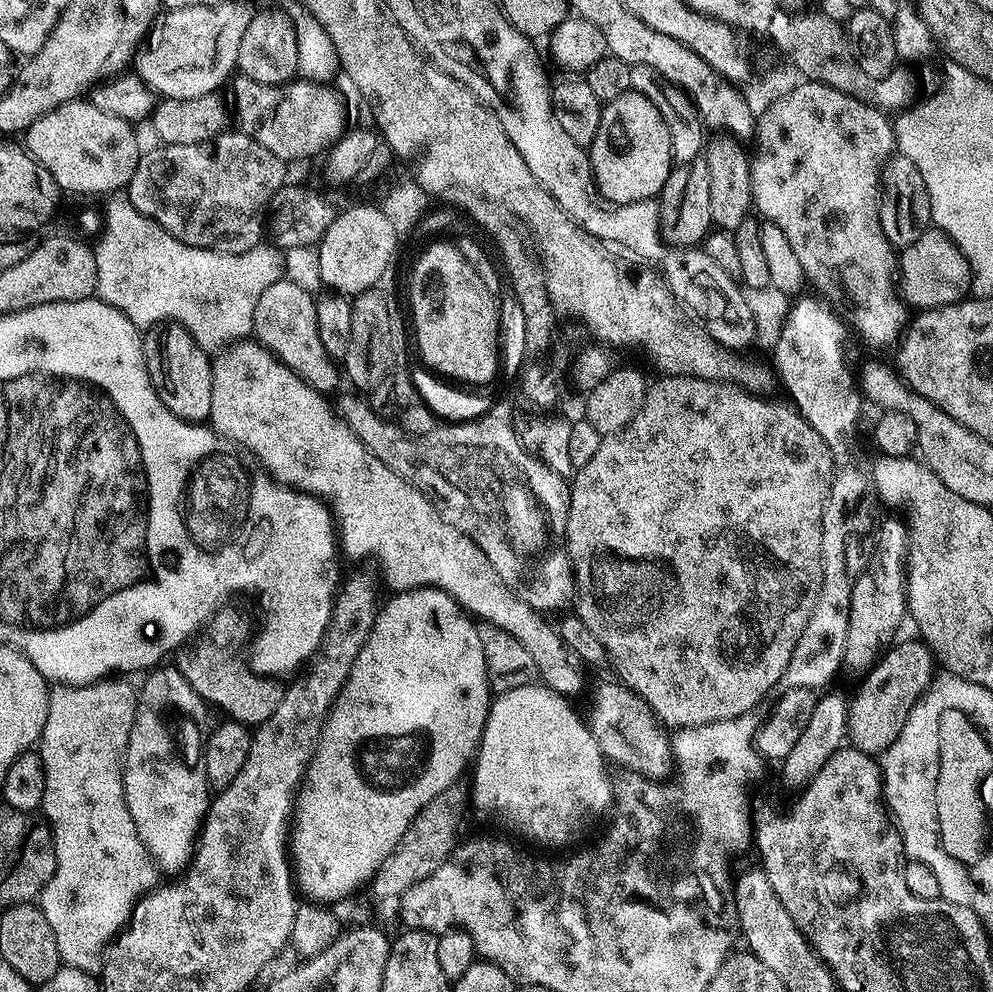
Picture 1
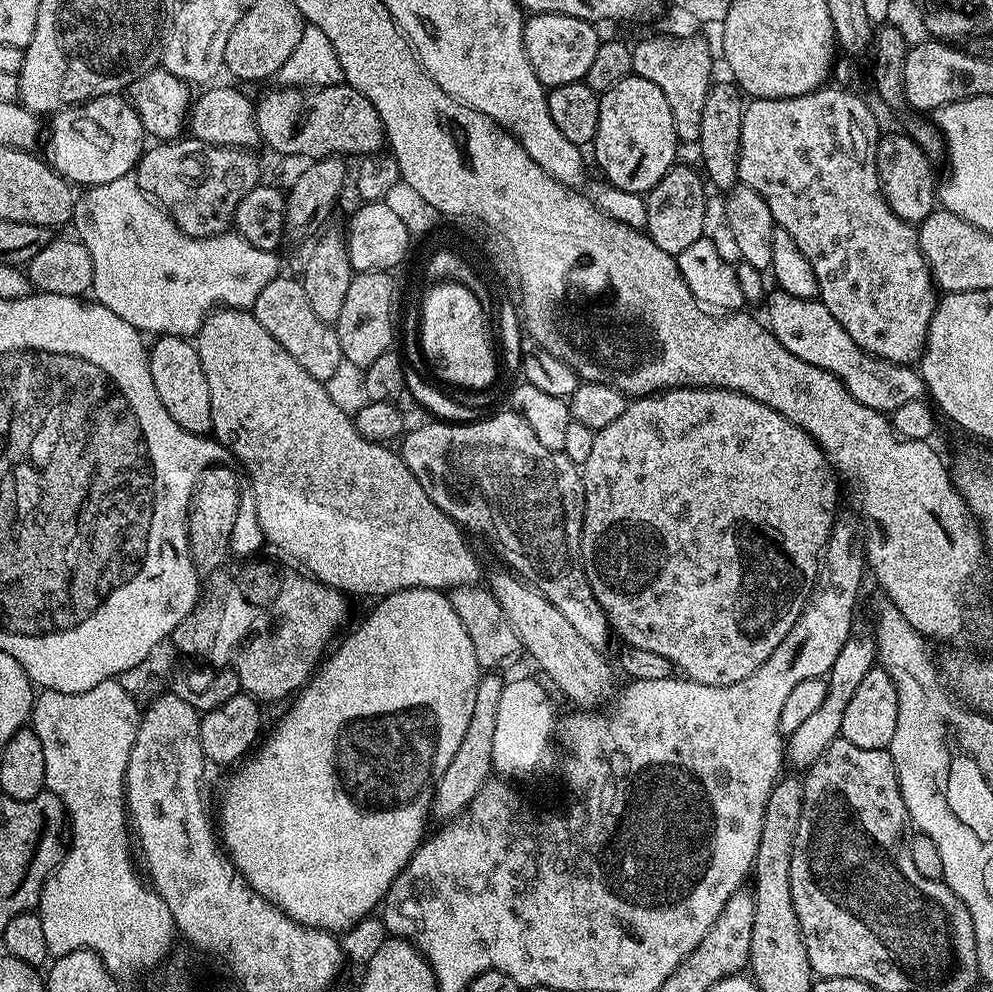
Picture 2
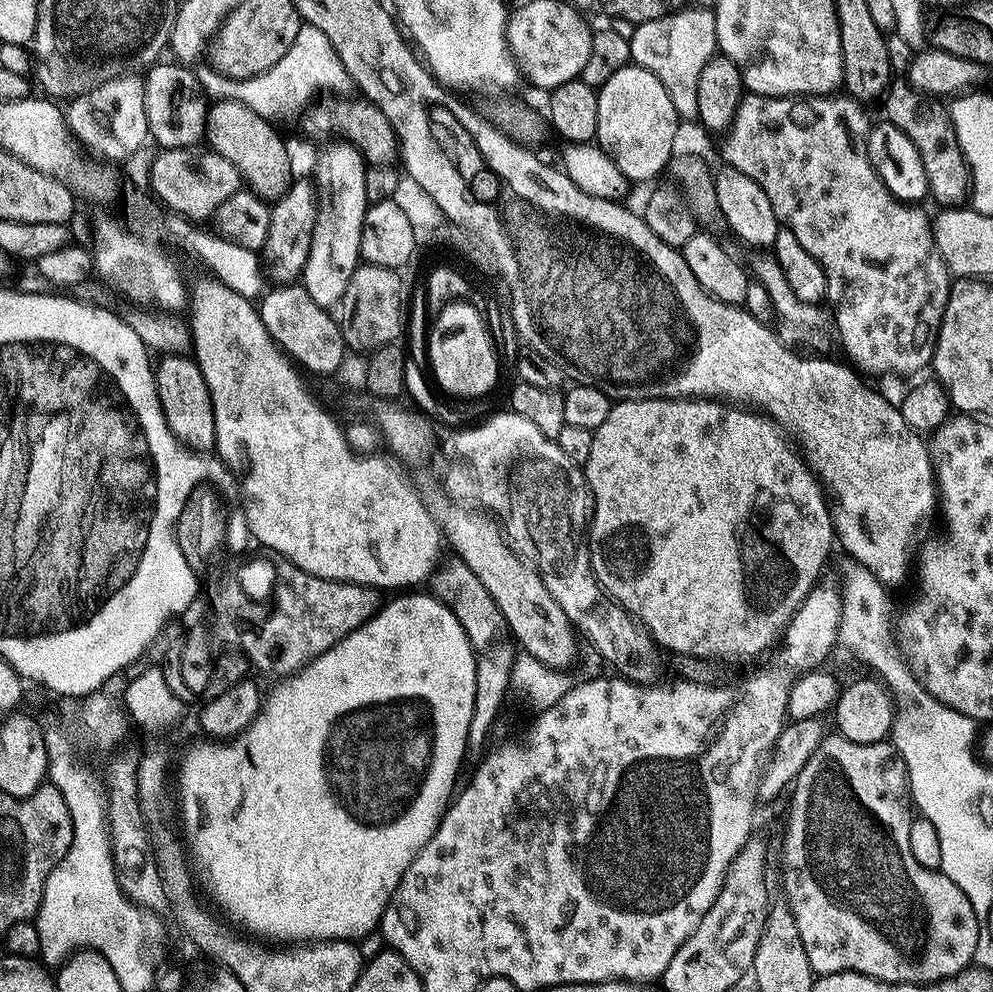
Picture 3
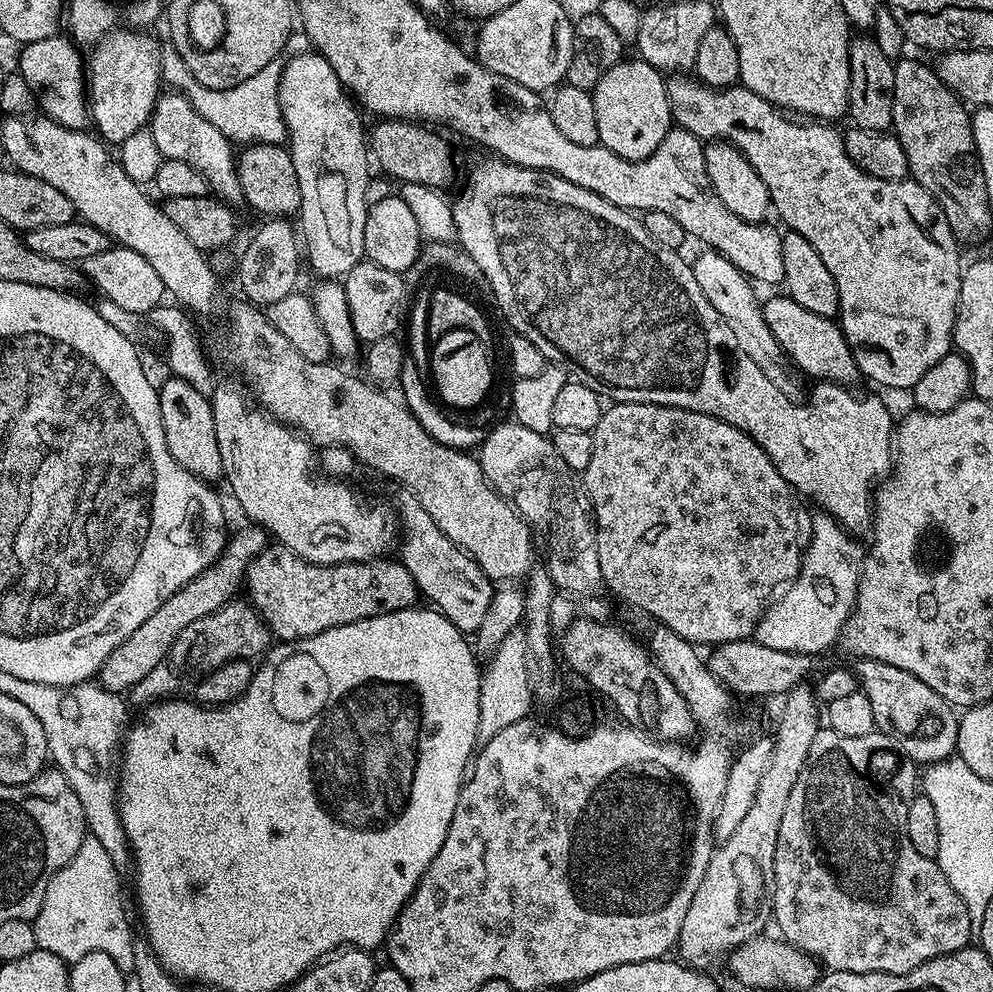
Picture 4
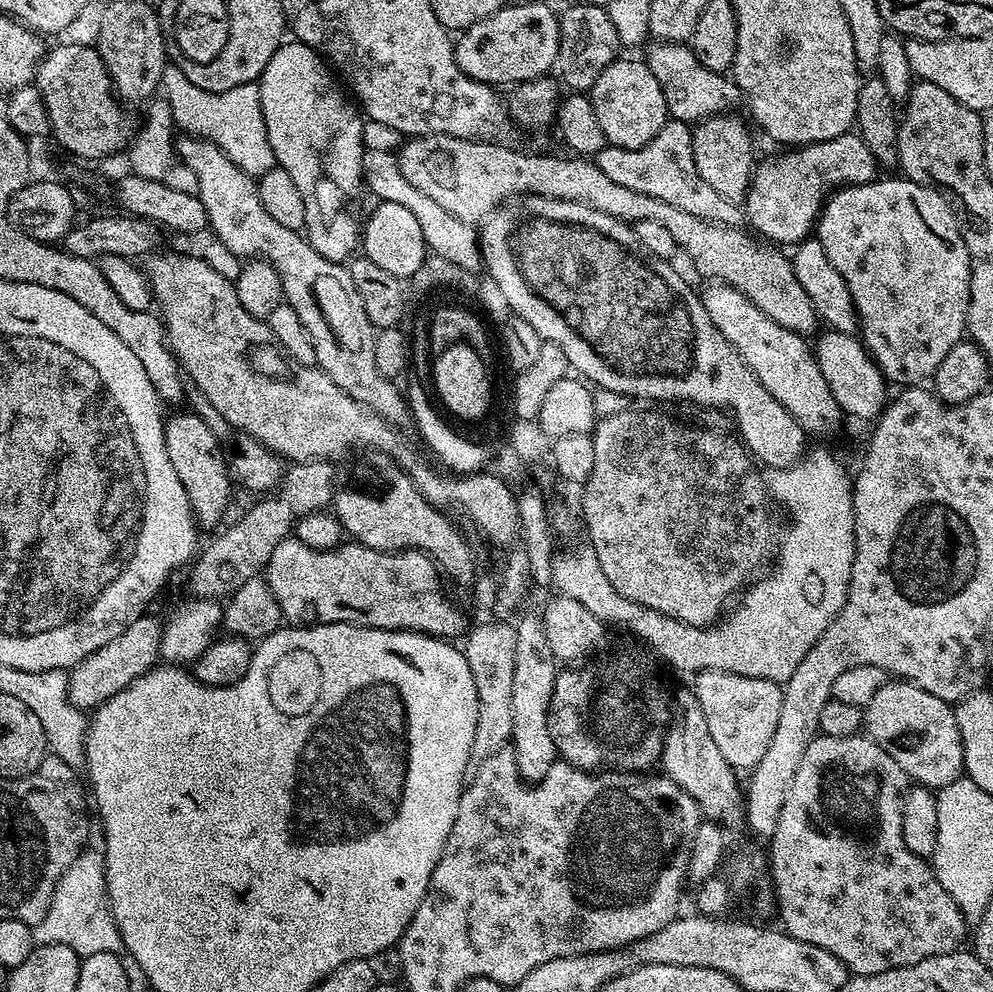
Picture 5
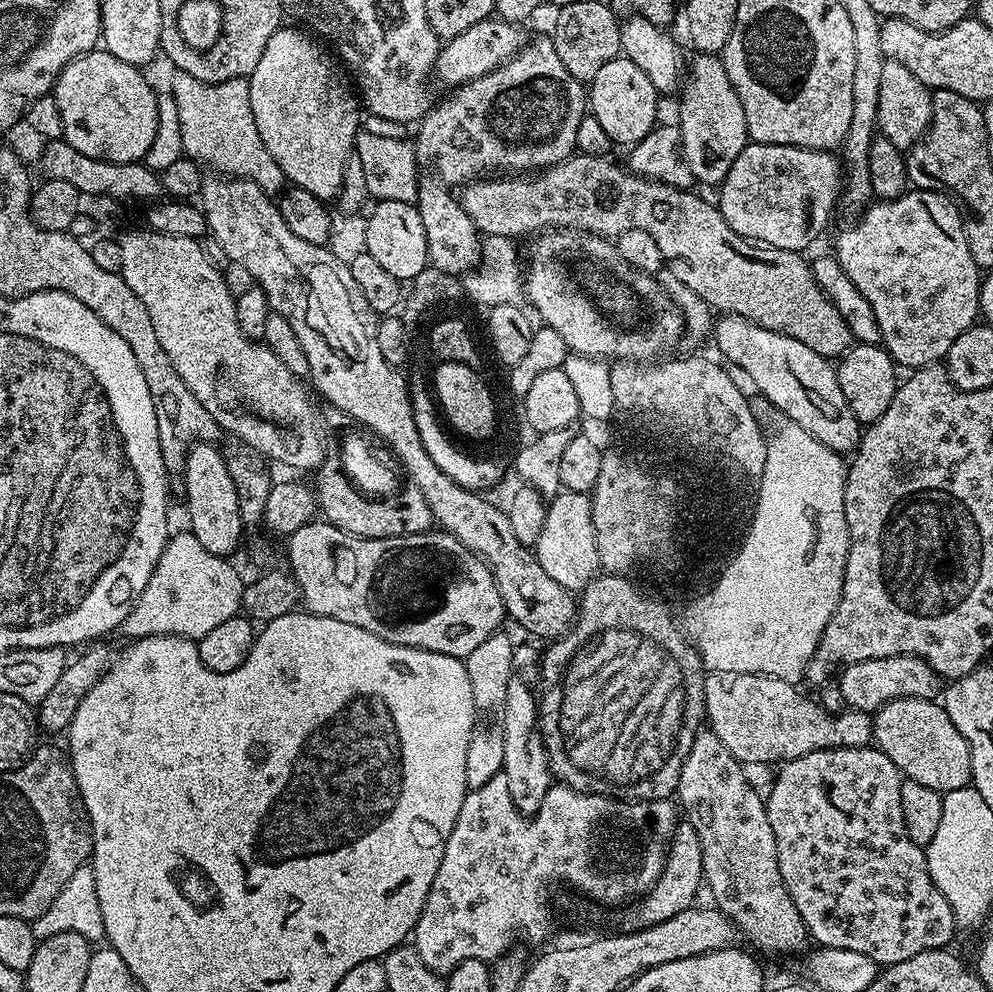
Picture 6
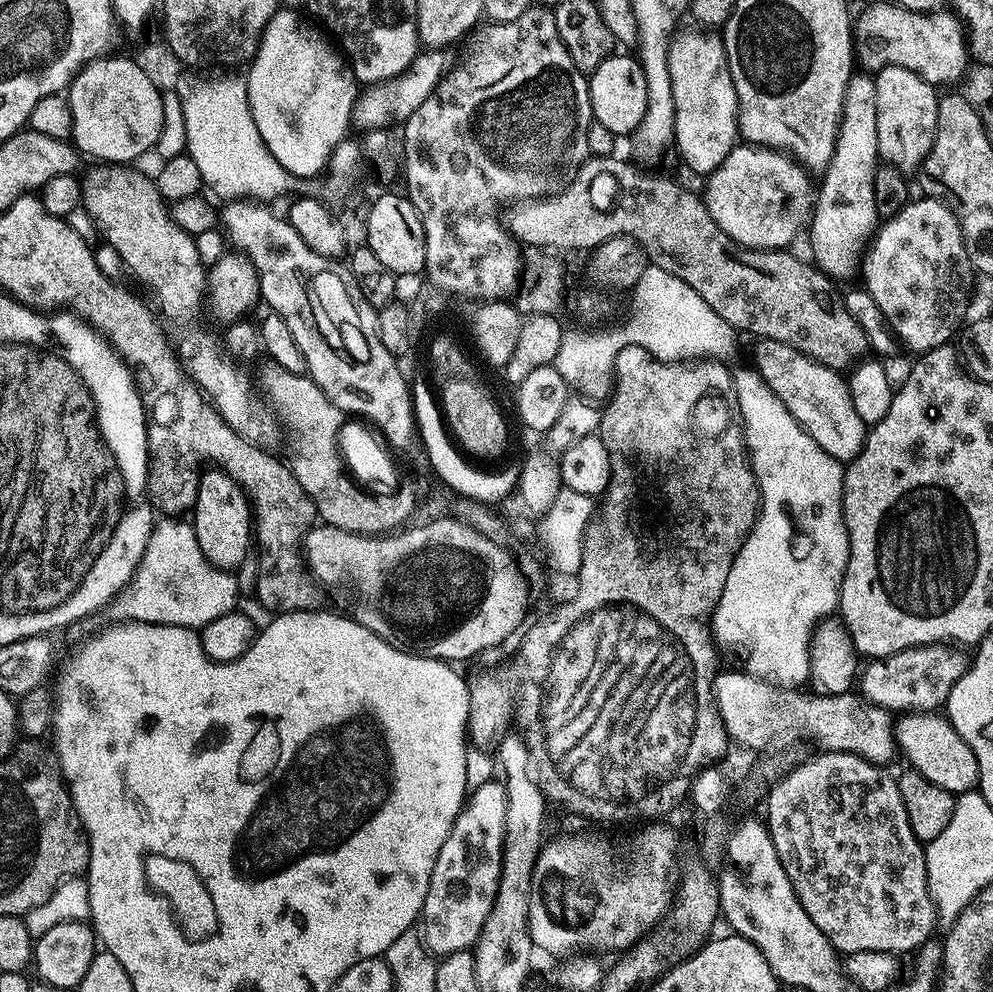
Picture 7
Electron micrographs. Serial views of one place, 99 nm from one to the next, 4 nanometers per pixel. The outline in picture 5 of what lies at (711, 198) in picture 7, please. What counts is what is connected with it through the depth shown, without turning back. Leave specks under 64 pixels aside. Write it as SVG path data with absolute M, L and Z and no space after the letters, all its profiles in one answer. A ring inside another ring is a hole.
M855 131L844 132L838 138L824 140L821 144L806 144L784 150L781 156L772 156L755 165L752 180L748 184L748 193L742 201L742 211L747 223L752 223L752 229L765 241L776 246L795 246L801 240L807 240L813 235L814 229L820 219L820 210L824 206L826 194L837 188L850 184L870 184L878 176L878 165L870 146Z

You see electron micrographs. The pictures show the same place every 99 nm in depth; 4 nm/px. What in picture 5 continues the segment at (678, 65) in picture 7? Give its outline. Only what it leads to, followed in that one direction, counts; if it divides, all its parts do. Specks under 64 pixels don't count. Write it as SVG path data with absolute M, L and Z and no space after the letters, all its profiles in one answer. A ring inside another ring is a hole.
M736 114L708 116L692 128L692 145L694 146L694 166L698 166L698 174L722 198L743 201L748 193L748 184L752 180L754 159L752 160L752 136L748 128Z

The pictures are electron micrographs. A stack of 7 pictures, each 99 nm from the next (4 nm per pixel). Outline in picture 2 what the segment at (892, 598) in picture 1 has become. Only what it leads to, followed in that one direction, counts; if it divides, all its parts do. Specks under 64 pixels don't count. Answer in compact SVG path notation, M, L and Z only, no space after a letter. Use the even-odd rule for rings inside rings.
M871 635L849 636L842 650L838 650L838 658L834 658L834 666L826 677L828 689L822 706L818 706L814 714L809 714L802 722L802 726L798 726L798 730L787 733L786 760L789 765L792 763L794 767L801 768L801 770L809 769L814 762L818 762L818 758L822 758L822 754L826 754L826 750L833 742L841 739L840 731L842 718L846 714L846 706L850 706L850 698L854 698L854 693L858 690L858 685L862 683L862 678L866 678L866 674L870 674L870 670L877 667L877 664L878 649L875 639Z

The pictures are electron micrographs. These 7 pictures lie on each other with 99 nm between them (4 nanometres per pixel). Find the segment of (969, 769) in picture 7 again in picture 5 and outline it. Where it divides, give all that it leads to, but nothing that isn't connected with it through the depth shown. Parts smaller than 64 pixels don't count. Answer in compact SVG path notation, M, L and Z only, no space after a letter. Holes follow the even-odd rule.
M888 680L865 705L862 724L867 735L882 746L917 785L939 790L961 779L964 743L955 707L949 701L935 698L911 681Z

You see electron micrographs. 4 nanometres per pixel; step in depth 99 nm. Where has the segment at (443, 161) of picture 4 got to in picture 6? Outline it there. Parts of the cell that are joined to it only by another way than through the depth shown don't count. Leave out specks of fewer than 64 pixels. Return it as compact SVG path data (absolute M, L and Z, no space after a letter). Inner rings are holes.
M573 154L560 164L535 174L500 174L495 178L481 178L463 185L458 199L484 236L524 238L528 236L524 231L528 224L543 224L546 230L579 230L607 238L621 236L623 233L620 228L646 230L646 234L650 234L650 238L658 242L658 250L662 250L667 271L678 278L678 282L694 290L698 298L706 301L709 309L729 316L741 316L766 330L798 338L798 342L810 346L814 354L822 354L831 361L842 357L853 346L852 331L850 326L846 326L846 318L838 314L838 306L834 306L822 286L818 286L811 263L807 259L804 261L805 257L801 253L757 246L745 236L740 236L725 222L724 215L713 201L711 204L710 201L695 196L695 191L686 188L675 188L657 180L637 176L619 163L608 168L612 160L608 159L605 164L600 164L603 158ZM600 180L612 180L612 184L616 184L616 204L608 204L604 212L600 212L600 204L596 204Z

